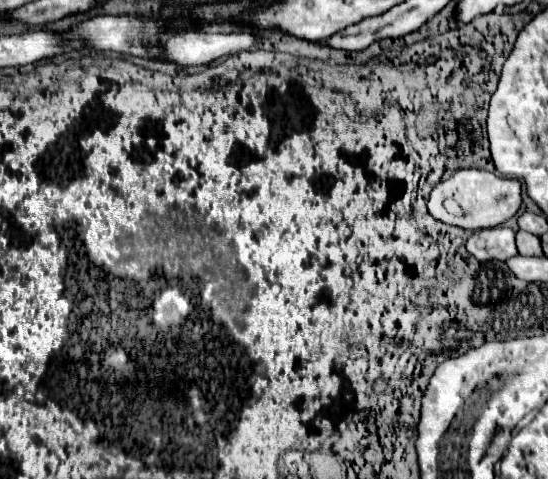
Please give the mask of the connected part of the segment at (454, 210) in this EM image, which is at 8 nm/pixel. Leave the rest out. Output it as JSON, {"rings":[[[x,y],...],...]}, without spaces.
{"rings":[[[491,172],[489,178],[449,178],[437,184],[437,190],[431,192],[427,206],[429,212],[445,224],[467,230],[491,228],[517,214],[521,206],[521,184],[517,178],[493,178]]]}

